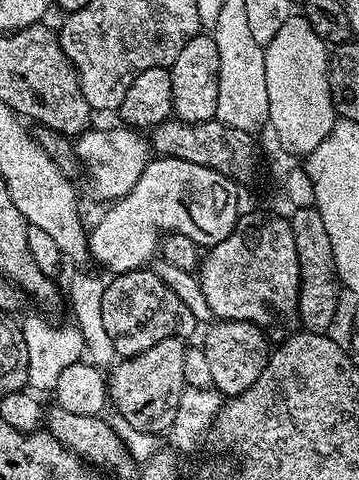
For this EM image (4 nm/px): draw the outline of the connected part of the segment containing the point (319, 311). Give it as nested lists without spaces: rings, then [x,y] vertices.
[[[316,206],[298,207],[292,214],[288,216],[288,221],[295,237],[295,253],[299,253],[301,274],[297,319],[304,330],[325,333],[330,330],[328,327],[337,315],[337,302],[343,296],[341,280],[335,269],[335,253],[331,253],[331,237],[327,237],[327,228],[323,226],[323,217]]]

